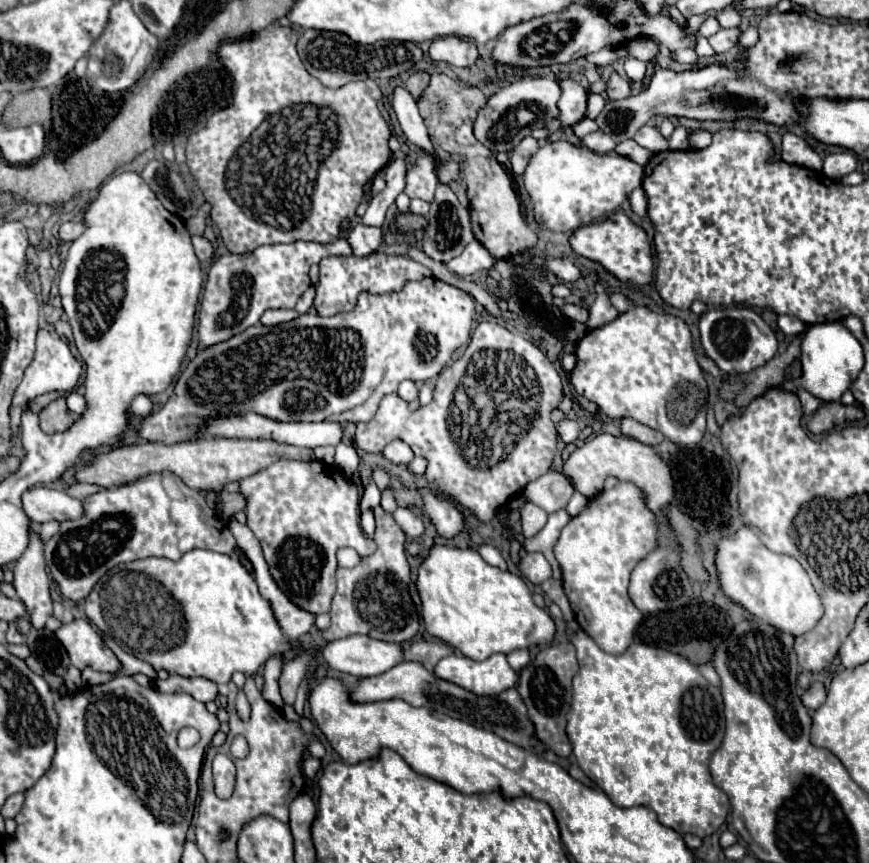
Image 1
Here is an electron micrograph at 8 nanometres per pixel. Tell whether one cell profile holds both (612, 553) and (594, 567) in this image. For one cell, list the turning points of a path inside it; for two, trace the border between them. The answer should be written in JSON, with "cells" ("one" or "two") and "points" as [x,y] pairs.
{"cells":"one","points":[[603,559]]}

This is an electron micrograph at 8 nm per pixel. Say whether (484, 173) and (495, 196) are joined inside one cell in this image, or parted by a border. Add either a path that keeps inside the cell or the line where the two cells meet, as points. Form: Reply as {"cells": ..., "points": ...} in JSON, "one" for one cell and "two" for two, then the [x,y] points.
{"cells":"one","points":[[488,181]]}

